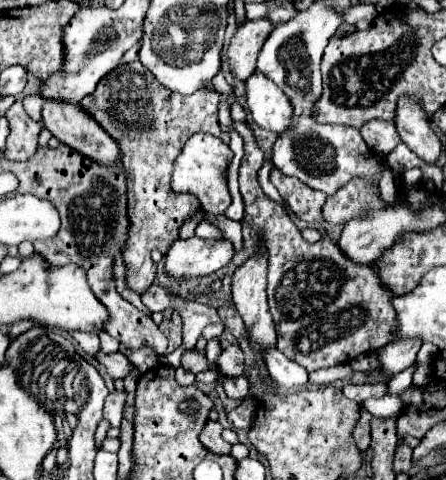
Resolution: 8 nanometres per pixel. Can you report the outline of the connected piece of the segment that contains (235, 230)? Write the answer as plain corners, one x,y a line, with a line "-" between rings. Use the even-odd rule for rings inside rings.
207,215
207,217
205,217
205,221
213,221
213,223
223,231
223,235
233,243
233,247
235,247
237,251
241,251
241,249
243,249
241,225
239,225
237,221
227,219
225,215

